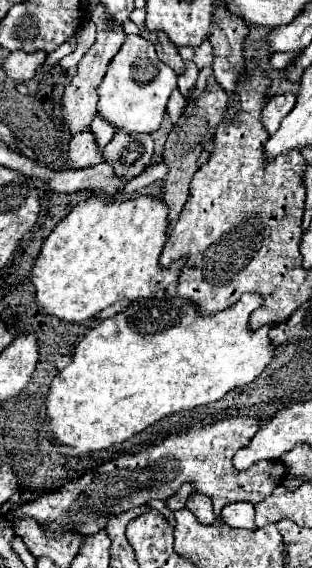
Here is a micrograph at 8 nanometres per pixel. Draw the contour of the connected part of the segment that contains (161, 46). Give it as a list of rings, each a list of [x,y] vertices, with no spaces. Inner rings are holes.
[[[142,29],[140,35],[148,41],[152,41],[156,45],[156,51],[158,51],[158,57],[174,69],[174,73],[182,73],[184,71],[184,61],[180,59],[174,43],[164,35],[164,33],[154,33],[154,31],[148,31],[148,29]]]

